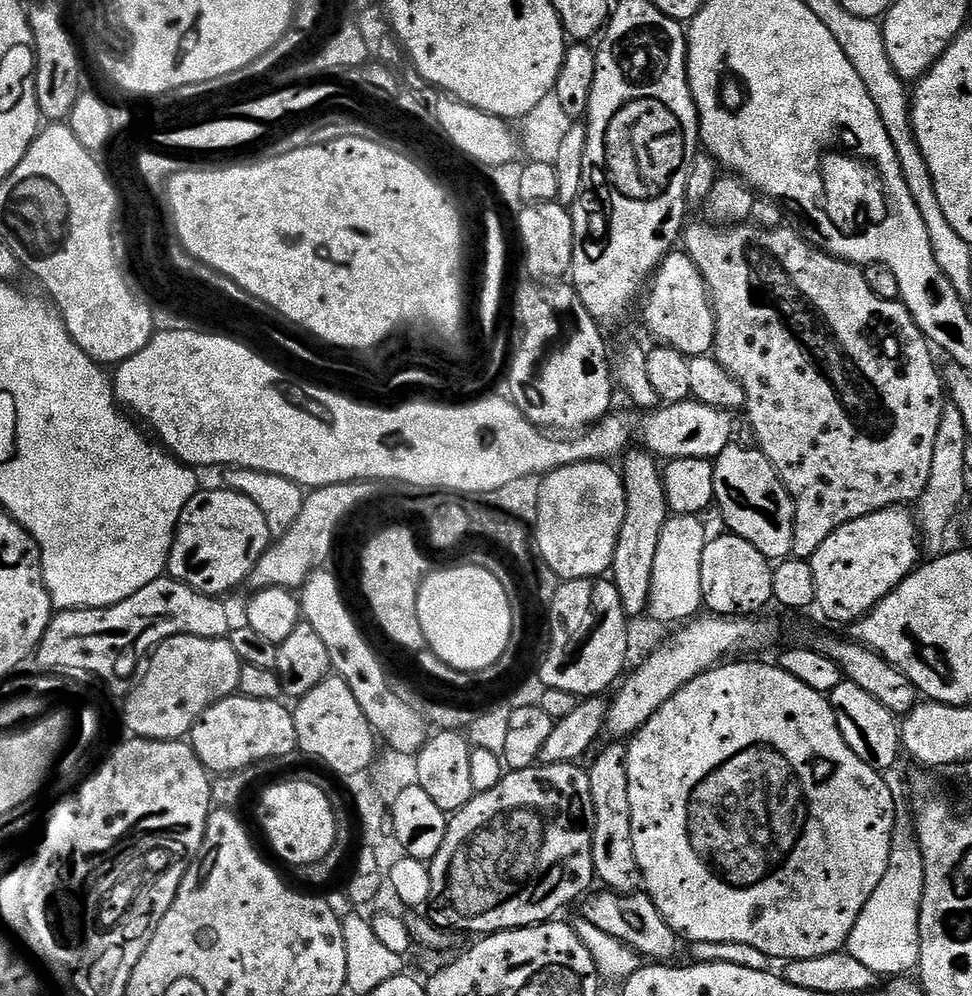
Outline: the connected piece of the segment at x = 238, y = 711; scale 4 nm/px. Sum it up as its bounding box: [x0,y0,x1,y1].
[190,695,297,774]

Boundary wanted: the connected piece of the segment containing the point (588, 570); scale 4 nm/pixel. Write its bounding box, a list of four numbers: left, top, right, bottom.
[534,460,626,581]

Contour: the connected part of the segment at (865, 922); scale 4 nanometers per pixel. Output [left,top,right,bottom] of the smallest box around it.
[846,823,924,978]

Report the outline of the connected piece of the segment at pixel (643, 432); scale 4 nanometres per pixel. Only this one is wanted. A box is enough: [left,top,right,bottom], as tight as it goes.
[640,399,737,461]

